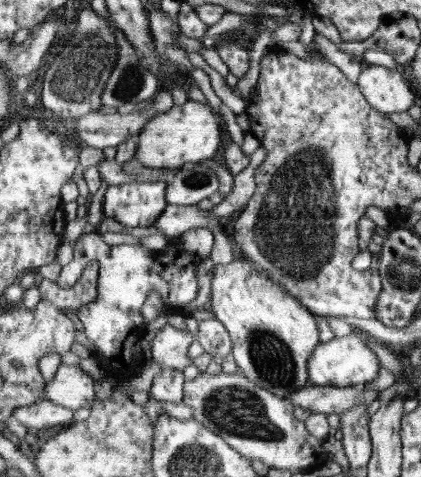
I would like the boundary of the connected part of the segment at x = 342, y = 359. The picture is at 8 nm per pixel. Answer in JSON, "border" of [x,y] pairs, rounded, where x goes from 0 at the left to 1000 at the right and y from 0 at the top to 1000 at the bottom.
{"border":[[[848,696],[808,709],[791,706],[736,740],[734,805],[798,813],[865,809],[898,790],[900,761],[893,738],[860,715]]]}

